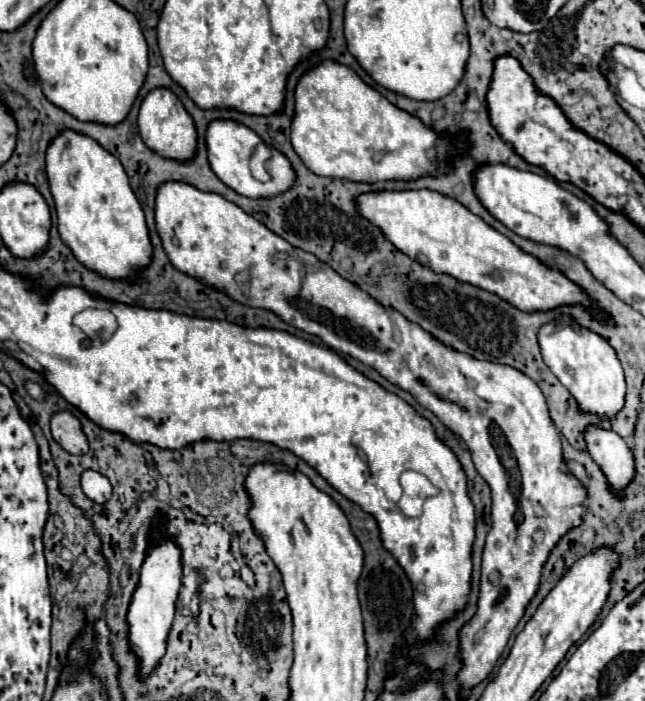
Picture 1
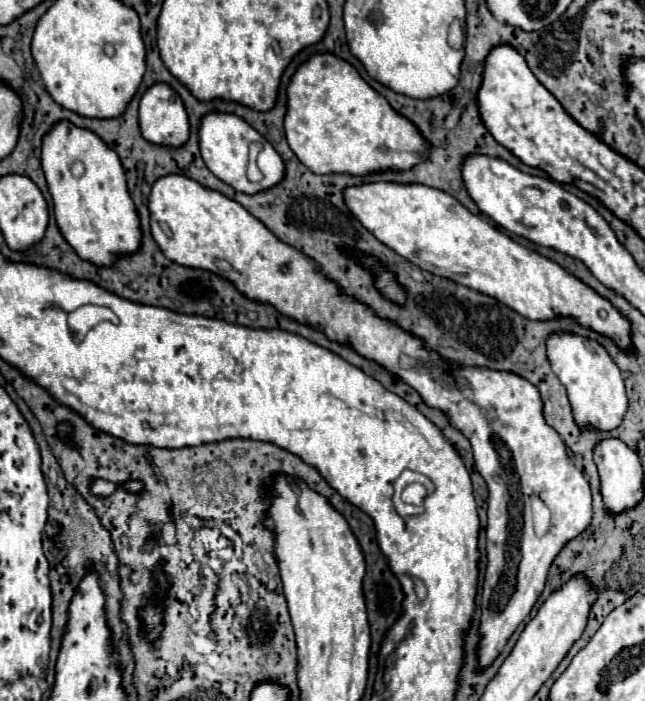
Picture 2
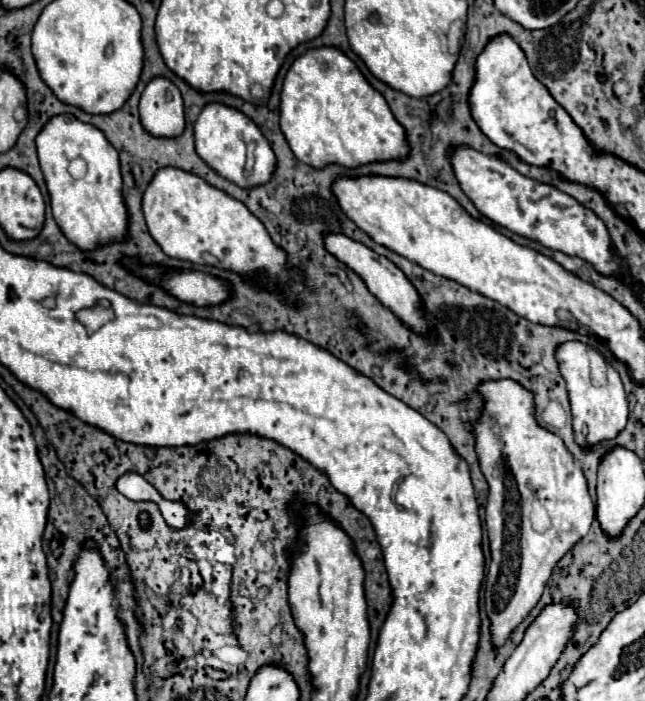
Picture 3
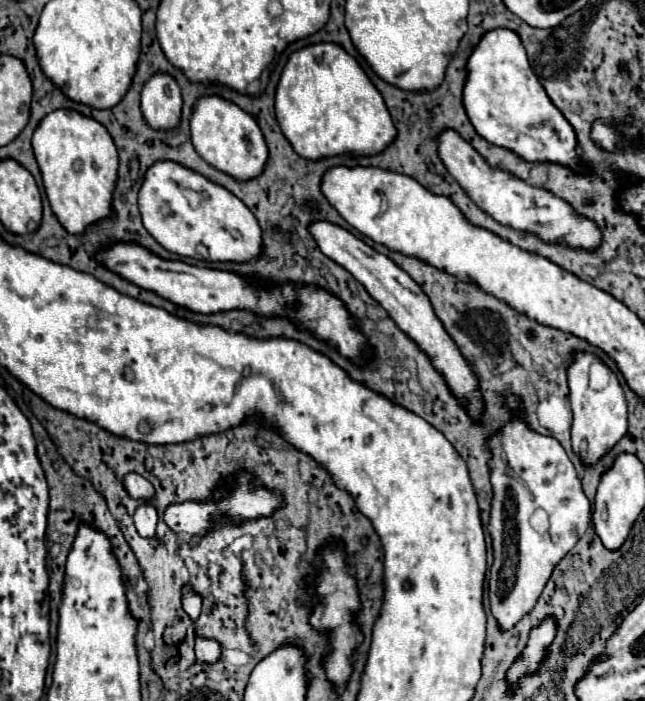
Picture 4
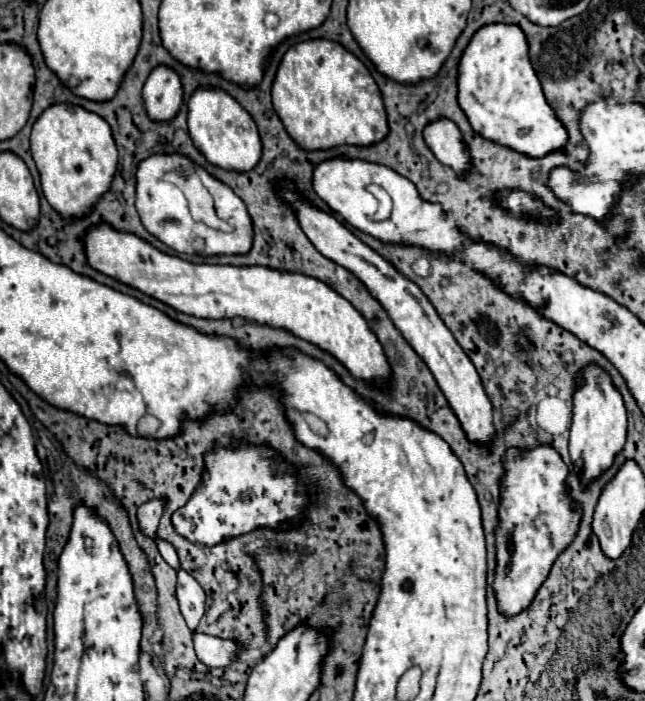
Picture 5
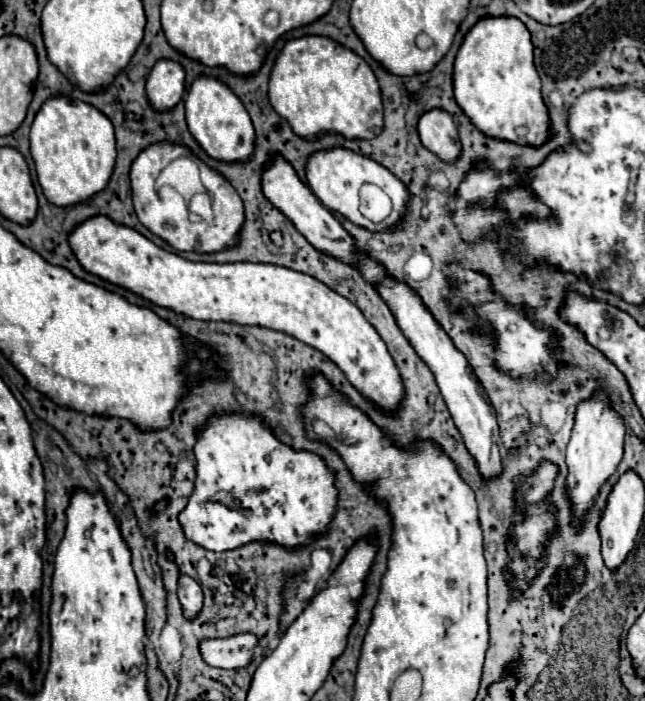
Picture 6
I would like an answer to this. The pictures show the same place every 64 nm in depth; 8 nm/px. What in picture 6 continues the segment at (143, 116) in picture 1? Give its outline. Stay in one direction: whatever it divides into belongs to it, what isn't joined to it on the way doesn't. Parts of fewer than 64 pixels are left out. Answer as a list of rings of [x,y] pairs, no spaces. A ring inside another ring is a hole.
[[[156,62],[148,80],[146,96],[156,112],[172,110],[184,96],[184,70],[176,62]]]

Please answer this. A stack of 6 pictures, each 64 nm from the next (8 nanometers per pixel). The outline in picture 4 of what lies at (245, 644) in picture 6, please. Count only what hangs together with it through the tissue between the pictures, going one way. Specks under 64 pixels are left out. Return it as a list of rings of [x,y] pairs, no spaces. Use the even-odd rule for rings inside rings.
[[[196,638],[196,658],[204,662],[216,662],[220,658],[220,644],[208,638]]]

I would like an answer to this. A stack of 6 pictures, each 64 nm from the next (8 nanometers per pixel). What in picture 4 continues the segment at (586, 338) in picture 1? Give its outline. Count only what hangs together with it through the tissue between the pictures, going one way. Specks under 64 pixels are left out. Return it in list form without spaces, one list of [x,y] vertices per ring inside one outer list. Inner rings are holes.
[[[572,352],[570,358],[572,358],[572,362],[566,372],[568,372],[570,404],[572,404],[572,414],[574,414],[572,448],[586,464],[594,464],[604,452],[608,452],[626,434],[628,406],[626,406],[622,386],[620,386],[614,372],[610,374],[610,384],[606,388],[592,390],[588,386],[588,370],[590,370],[594,356],[588,352]]]

